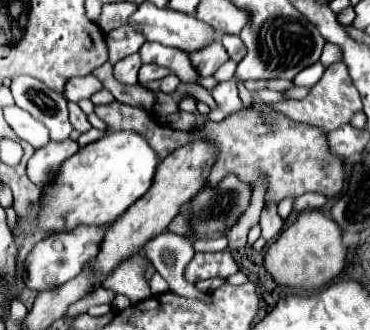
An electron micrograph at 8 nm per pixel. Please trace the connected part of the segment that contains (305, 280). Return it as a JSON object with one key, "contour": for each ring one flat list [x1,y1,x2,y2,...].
{"contour":[[305,211,267,249,263,257,263,267,271,275,271,279,281,287,315,291,343,271,345,255,347,249,341,241,339,225,323,211]]}

